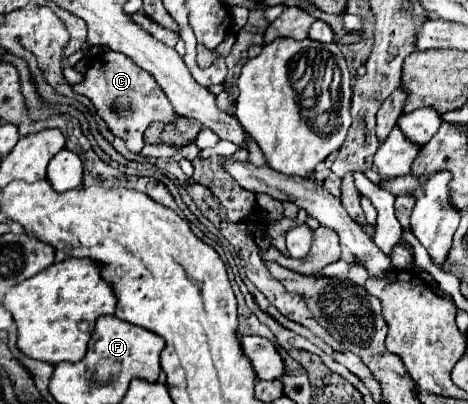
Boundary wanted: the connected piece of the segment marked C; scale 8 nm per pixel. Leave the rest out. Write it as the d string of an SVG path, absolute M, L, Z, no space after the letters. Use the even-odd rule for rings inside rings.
M105 51L97 57L93 57L89 69L85 71L85 77L81 83L73 85L73 91L79 95L89 97L93 107L97 111L113 111L113 135L125 141L127 149L133 153L139 153L143 149L143 133L145 129L159 121L159 123L175 123L177 113L173 111L173 105L161 91L161 87L155 83L155 79L145 73L141 67L137 67L131 59L117 51ZM117 107L131 107L131 109L113 109Z

